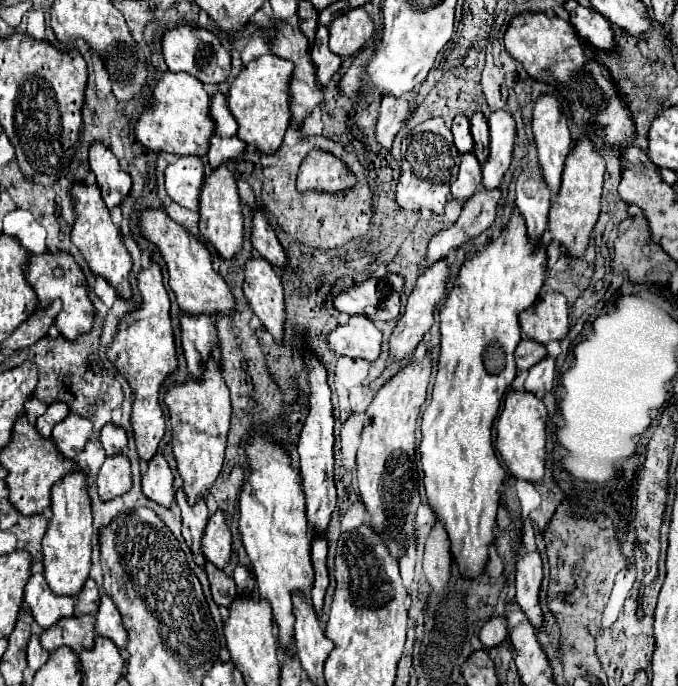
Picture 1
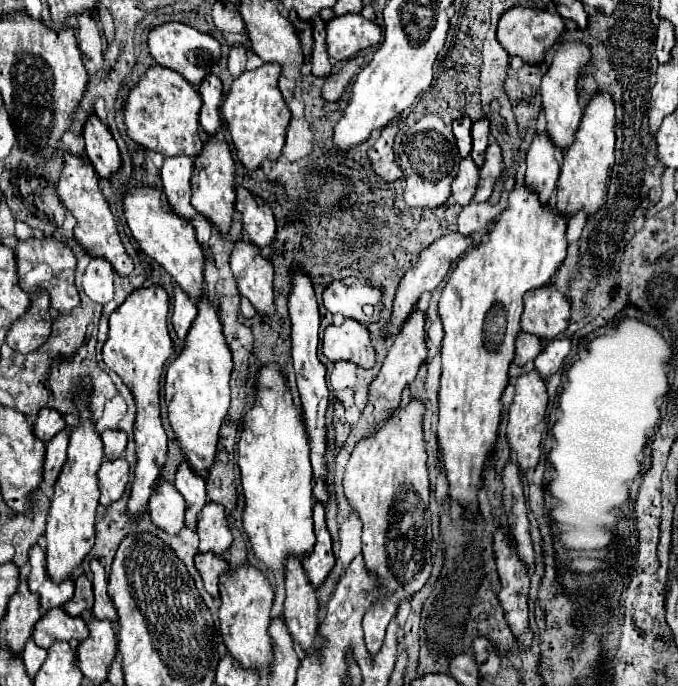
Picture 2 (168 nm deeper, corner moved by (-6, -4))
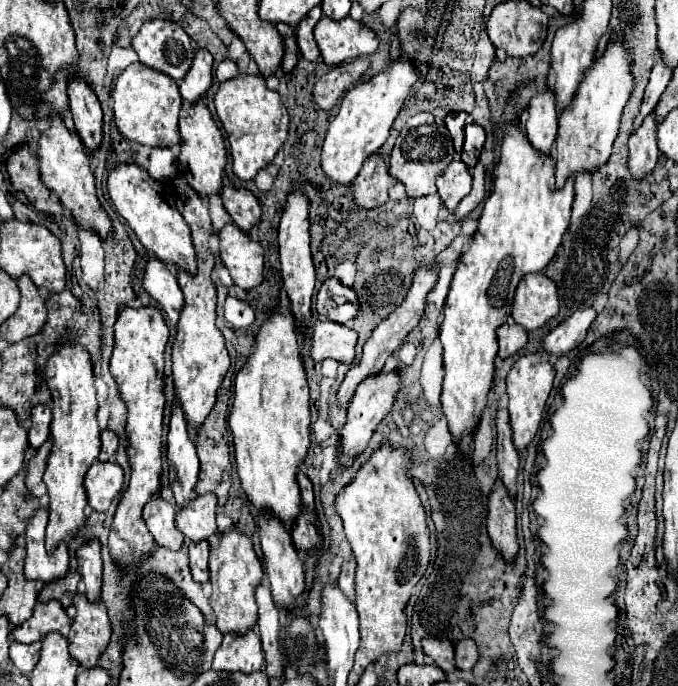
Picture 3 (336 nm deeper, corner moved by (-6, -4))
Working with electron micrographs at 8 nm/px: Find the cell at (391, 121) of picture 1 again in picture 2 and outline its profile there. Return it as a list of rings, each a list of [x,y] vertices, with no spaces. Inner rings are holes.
[[[398,122],[386,126],[380,132],[380,138],[376,138],[372,148],[368,150],[368,160],[372,164],[372,170],[384,182],[394,182],[394,180],[400,180],[404,176],[400,166],[394,162],[392,144],[394,144],[396,132],[398,132]]]

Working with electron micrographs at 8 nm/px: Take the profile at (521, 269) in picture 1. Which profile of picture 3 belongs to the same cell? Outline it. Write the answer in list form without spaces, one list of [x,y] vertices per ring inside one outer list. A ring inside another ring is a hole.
[[[550,90],[530,100],[526,120],[528,138],[524,138],[518,124],[508,126],[500,162],[494,168],[494,188],[484,204],[478,232],[474,234],[470,248],[460,256],[458,270],[450,284],[440,324],[440,342],[444,348],[442,412],[456,442],[476,430],[482,412],[488,406],[494,360],[498,356],[496,332],[510,318],[516,286],[526,274],[538,274],[554,260],[562,236],[568,230],[574,178],[568,178],[568,184],[562,190],[556,190],[554,162],[552,158],[542,158],[550,156],[556,130],[558,110],[554,108]],[[494,304],[508,304],[508,308],[496,308]]]

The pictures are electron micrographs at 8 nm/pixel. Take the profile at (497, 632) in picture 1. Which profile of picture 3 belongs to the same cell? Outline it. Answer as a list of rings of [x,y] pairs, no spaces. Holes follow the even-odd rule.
[[[462,640],[456,644],[456,666],[460,670],[472,670],[478,662],[478,646],[474,640]]]

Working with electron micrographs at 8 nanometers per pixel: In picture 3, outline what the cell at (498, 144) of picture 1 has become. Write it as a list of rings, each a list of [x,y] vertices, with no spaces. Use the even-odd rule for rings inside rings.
[[[482,162],[476,164],[476,168],[472,170],[472,176],[474,176],[472,192],[454,210],[454,220],[466,218],[484,200],[484,194],[486,194],[486,170],[484,170],[484,164]]]

